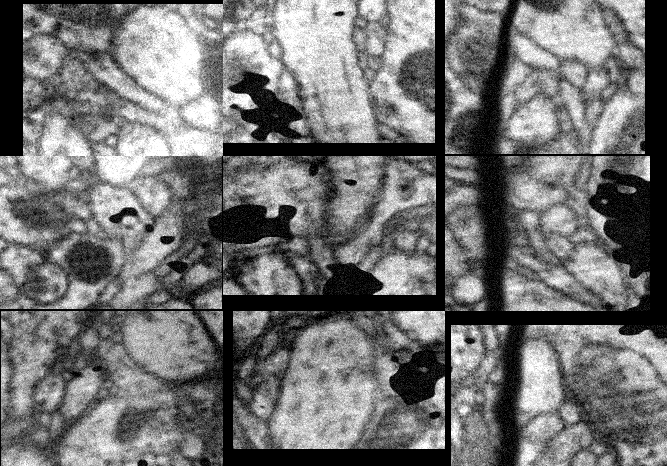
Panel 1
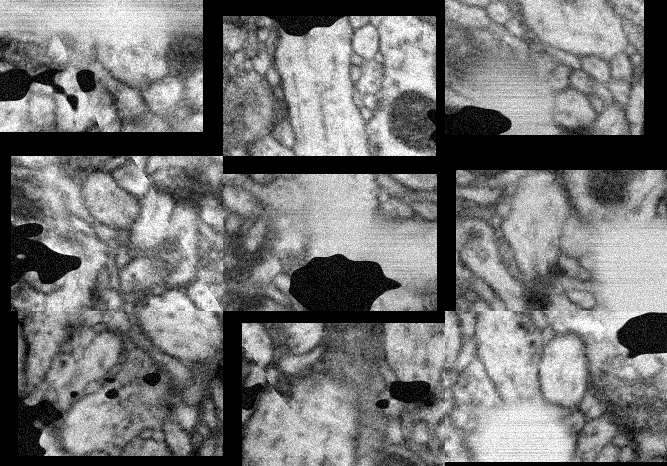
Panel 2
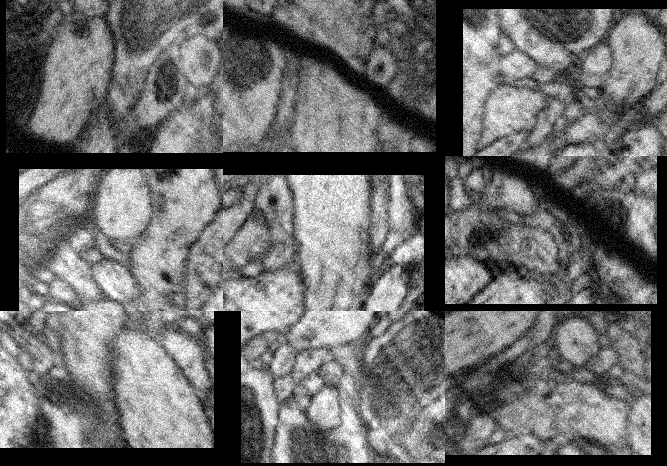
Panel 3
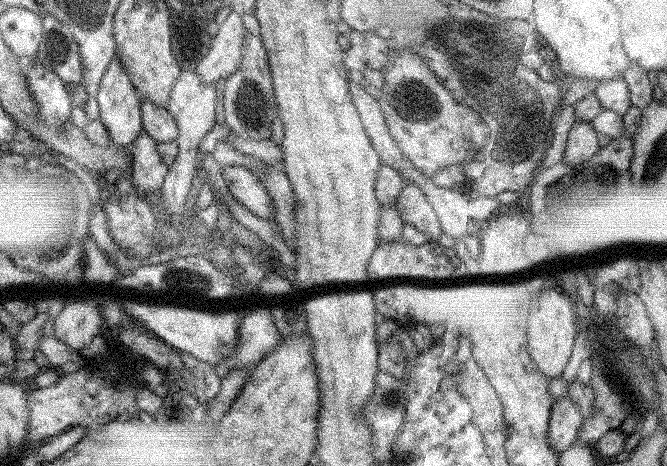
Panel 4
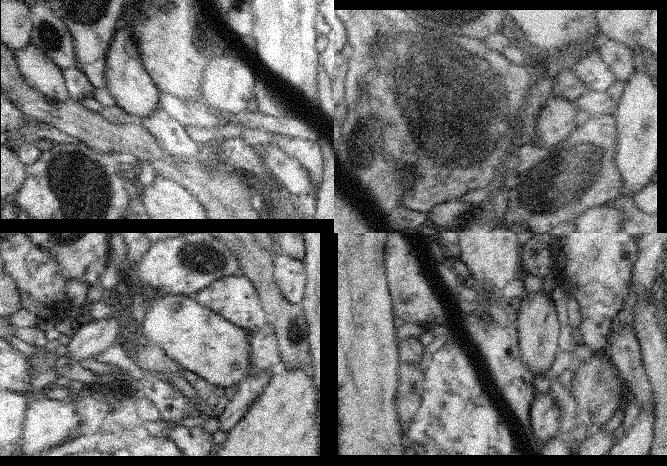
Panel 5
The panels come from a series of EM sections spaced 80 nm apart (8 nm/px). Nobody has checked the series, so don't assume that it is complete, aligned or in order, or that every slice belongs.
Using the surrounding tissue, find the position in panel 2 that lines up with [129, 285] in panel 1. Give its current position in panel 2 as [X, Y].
[125, 274]

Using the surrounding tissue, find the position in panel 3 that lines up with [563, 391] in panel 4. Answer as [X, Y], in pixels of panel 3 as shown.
[107, 245]

